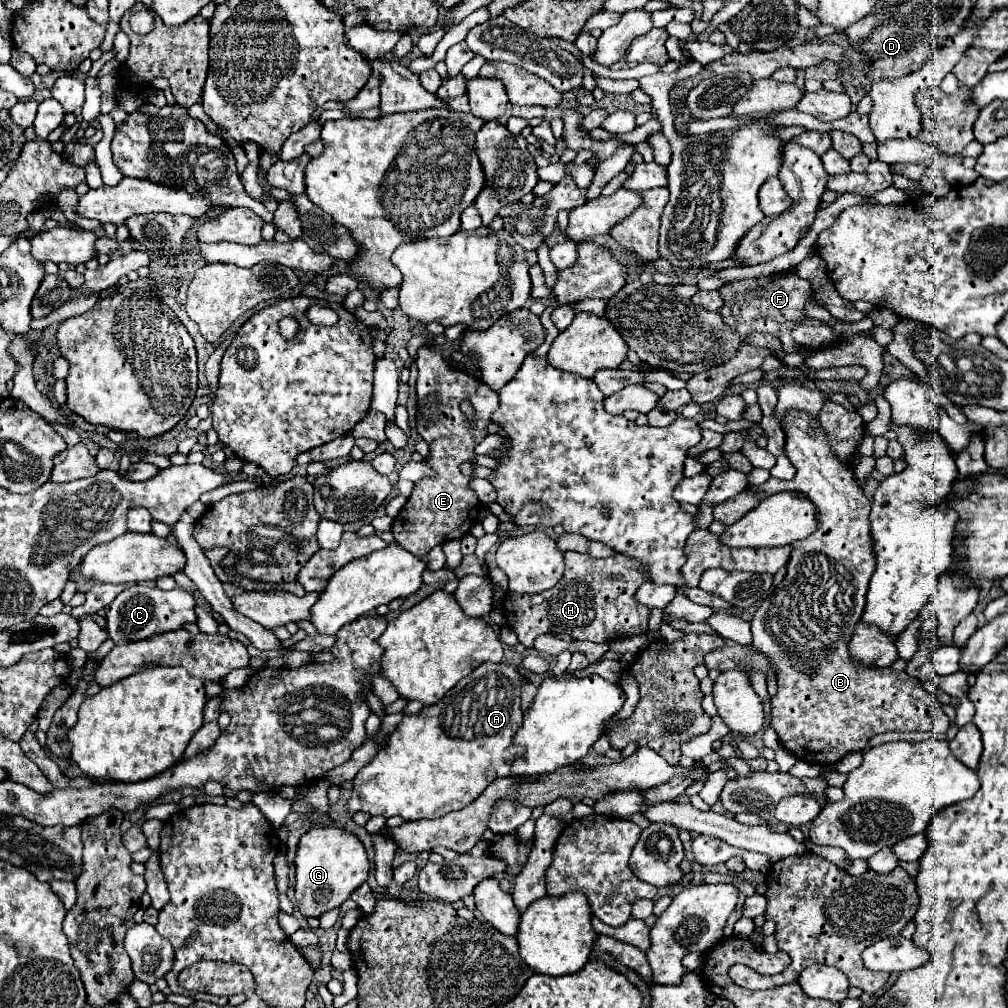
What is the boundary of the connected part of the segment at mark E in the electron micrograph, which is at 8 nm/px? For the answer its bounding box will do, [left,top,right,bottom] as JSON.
[392,346,498,556]

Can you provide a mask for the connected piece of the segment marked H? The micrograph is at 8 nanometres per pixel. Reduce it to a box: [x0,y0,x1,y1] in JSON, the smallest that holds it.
[504,552,650,648]

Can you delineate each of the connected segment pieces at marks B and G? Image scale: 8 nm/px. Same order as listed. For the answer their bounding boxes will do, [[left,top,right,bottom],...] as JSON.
[[750,410,950,764],[296,826,370,916]]

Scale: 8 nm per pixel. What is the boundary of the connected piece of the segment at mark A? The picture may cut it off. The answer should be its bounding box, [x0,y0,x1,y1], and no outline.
[348,662,524,822]

